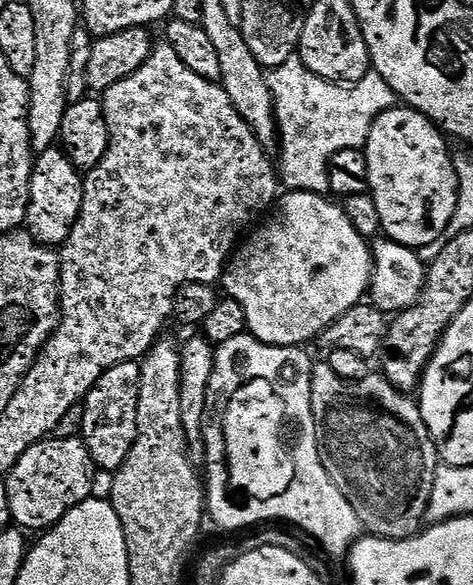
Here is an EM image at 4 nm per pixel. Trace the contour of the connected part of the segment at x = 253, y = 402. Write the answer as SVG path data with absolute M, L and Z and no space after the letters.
M248 334L235 337L235 341L220 344L219 351L222 356L237 355L237 375L245 379L234 389L233 396L225 407L225 423L223 422L227 476L229 475L229 487L233 490L233 503L237 506L227 508L221 515L226 529L240 532L254 525L268 524L265 523L268 519L286 519L287 522L294 523L289 524L294 528L302 527L297 529L306 536L314 535L309 537L318 544L321 542L331 554L348 556L353 544L362 538L363 524L352 498L331 474L323 458L323 447L318 436L317 439L313 435L305 436L305 418L313 407L313 399L315 403L315 375L313 379L308 353L300 346L263 346L261 340Z

